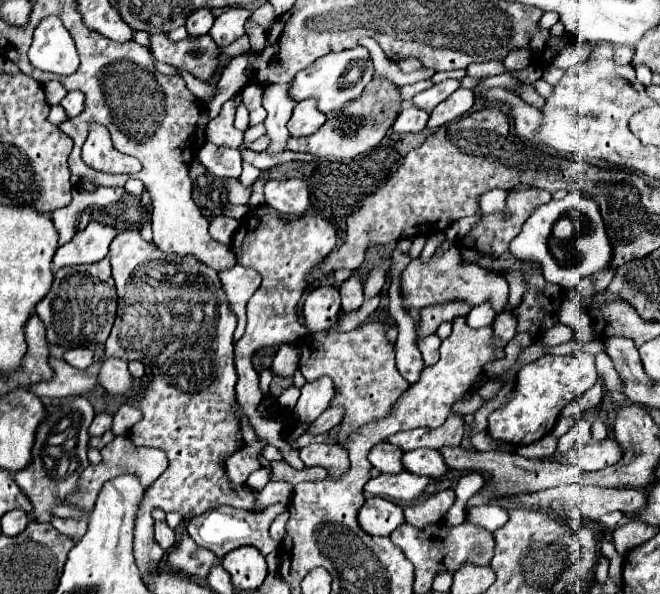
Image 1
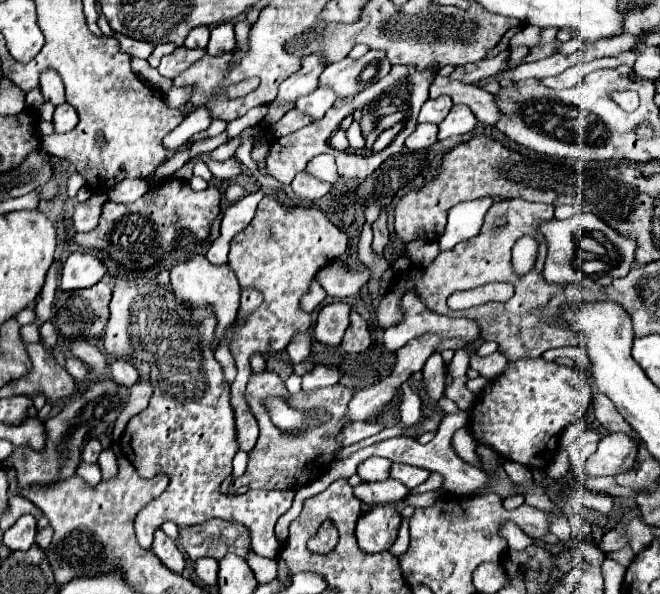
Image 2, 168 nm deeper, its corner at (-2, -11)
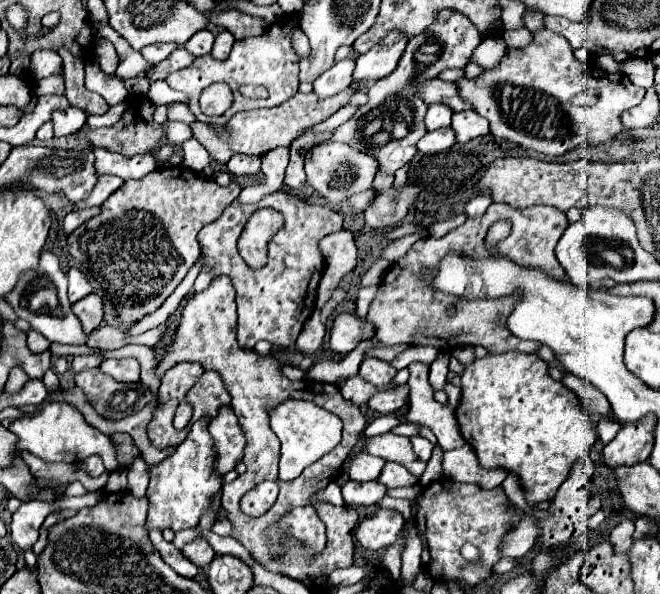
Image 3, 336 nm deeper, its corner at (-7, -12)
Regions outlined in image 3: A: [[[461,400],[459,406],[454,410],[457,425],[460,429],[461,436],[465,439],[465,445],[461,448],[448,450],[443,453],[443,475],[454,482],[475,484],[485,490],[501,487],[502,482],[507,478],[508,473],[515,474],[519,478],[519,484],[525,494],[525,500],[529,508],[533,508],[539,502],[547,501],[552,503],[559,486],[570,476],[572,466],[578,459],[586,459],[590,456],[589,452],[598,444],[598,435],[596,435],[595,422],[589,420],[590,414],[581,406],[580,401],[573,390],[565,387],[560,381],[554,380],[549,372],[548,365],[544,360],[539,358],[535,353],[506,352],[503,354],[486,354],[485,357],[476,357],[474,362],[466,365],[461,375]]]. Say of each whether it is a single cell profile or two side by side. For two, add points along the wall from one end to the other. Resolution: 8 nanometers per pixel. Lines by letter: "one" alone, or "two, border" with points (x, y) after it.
A: two, border (466, 444), (472, 449), (477, 462), (483, 468), (501, 468), (508, 472)

